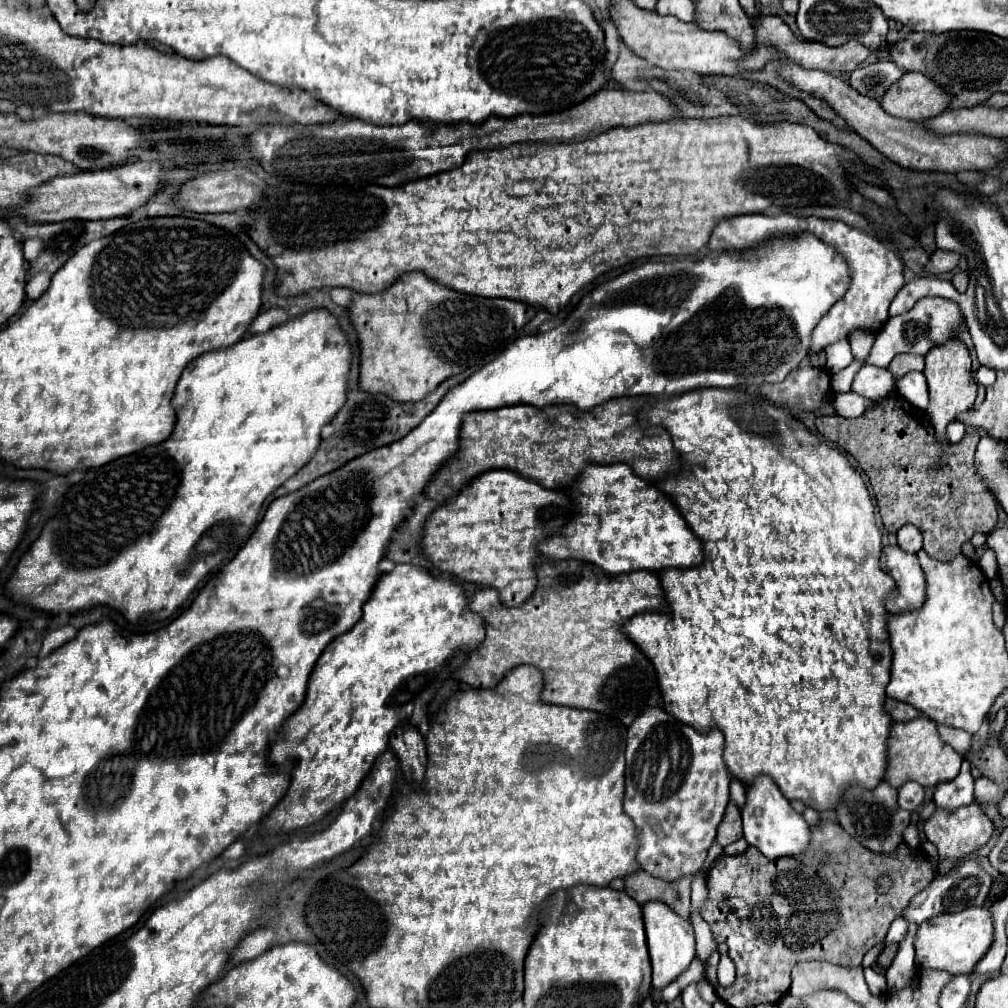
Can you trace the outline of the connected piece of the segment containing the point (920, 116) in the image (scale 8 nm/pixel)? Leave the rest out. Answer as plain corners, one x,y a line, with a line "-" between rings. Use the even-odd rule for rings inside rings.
905,73
897,83
893,83
893,87
889,87
879,105
893,117
927,121
941,115
949,101
951,97
921,73

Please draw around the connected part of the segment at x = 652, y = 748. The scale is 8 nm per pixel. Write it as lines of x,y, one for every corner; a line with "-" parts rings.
659,707
643,711
627,731
627,769
625,769
625,813
633,819
639,833
637,863
643,871
665,881
673,881
673,875
695,875
709,847
715,841
717,827
723,819
729,801
729,777
723,761
723,735
713,729
701,733

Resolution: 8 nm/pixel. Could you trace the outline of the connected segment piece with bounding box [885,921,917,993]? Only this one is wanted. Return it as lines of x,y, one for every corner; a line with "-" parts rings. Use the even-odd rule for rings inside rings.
909,921
909,935
905,941
899,943
899,951
897,951
891,967
885,971
887,987
891,993
905,989
915,975
915,949
913,949
915,931
917,931
917,925
913,921

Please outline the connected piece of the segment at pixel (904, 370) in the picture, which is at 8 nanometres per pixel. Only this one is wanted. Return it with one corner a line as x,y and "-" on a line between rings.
903,353
897,355
891,363
889,363
889,371
893,375
895,381
899,381
903,375
907,375
909,371
923,371
923,357
921,355
913,355
913,353

